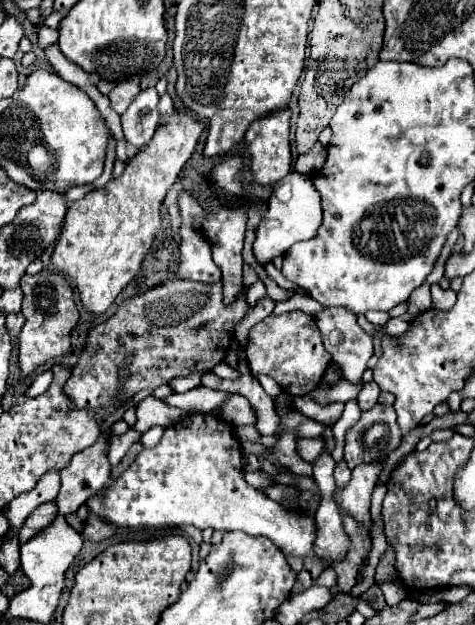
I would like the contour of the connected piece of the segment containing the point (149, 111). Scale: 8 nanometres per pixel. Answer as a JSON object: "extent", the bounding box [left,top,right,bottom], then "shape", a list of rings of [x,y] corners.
{"extent":[122,89,158,149],"shape":[[[144,89],[122,113],[122,129],[128,143],[142,149],[150,143],[158,127],[158,93],[156,89]]]}

